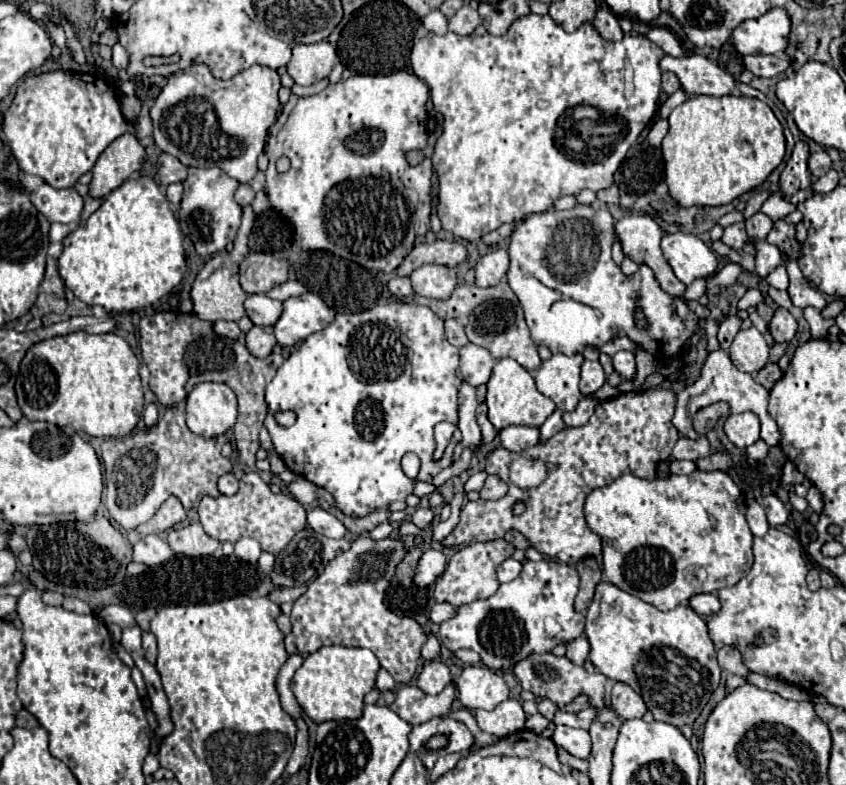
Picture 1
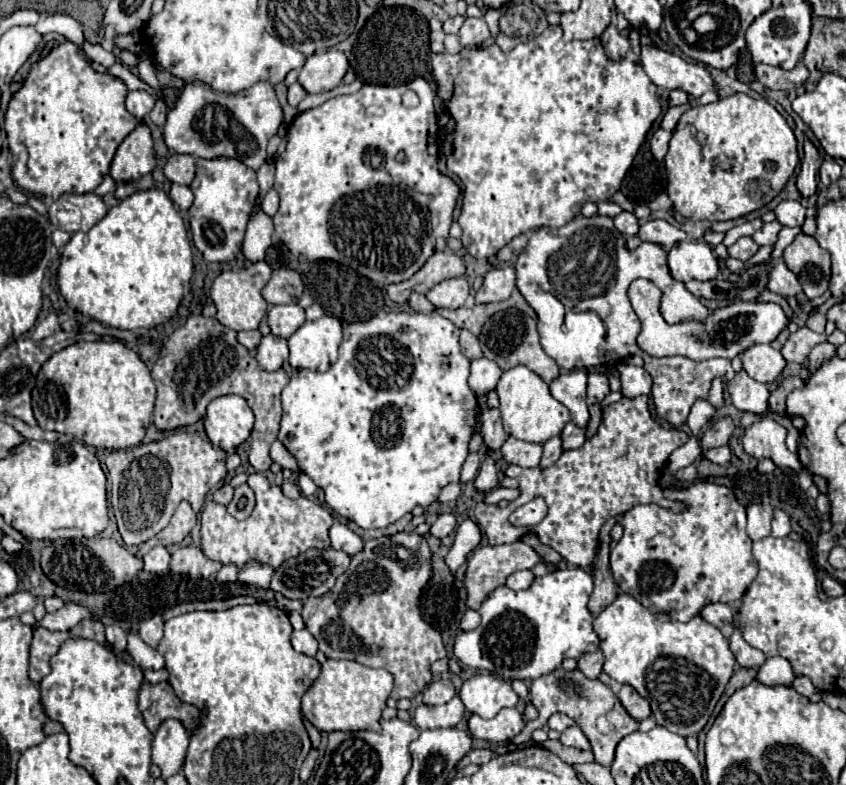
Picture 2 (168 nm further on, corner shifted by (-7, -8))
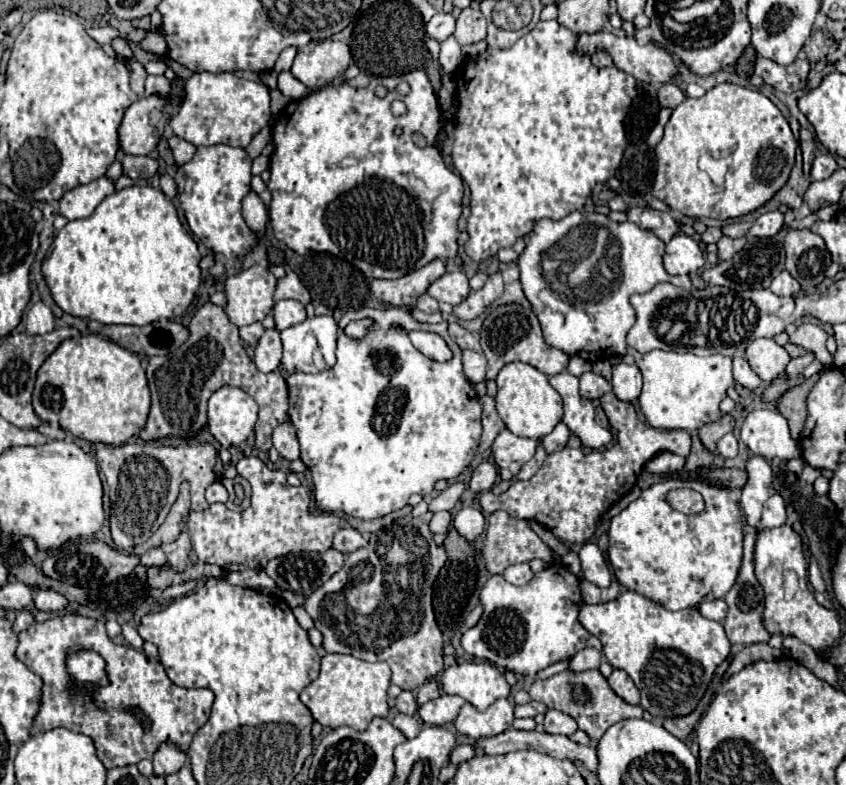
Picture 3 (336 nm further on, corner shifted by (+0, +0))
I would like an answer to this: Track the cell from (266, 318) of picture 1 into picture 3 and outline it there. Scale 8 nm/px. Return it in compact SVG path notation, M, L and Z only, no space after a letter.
M279 300L273 306L273 318L275 318L277 330L281 332L293 324L301 324L307 318L307 312L305 312L305 306L297 300Z

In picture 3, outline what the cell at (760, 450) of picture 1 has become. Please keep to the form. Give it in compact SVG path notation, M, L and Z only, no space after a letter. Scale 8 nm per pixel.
M753 456L747 462L747 484L741 488L741 510L747 524L757 524L761 520L761 508L771 494L773 470L769 462L761 456Z

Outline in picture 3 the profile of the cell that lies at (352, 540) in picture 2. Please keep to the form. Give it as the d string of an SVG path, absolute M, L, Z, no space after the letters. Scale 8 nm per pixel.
M351 526L341 528L341 532L337 532L337 536L333 540L333 548L343 552L343 554L351 554L351 552L355 552L359 548L365 548L365 546L367 546L367 538Z

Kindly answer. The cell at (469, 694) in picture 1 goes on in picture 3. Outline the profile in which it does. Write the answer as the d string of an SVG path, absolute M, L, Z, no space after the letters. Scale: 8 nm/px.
M463 662L443 670L439 684L445 694L457 694L477 710L487 710L495 700L509 696L505 676L489 662Z

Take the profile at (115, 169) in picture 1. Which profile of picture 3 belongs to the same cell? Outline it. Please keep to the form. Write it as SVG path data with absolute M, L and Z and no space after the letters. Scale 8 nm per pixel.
M145 96L137 100L123 118L119 136L121 150L129 154L149 154L157 148L165 126L169 122L169 114L163 114L167 100L163 96Z

